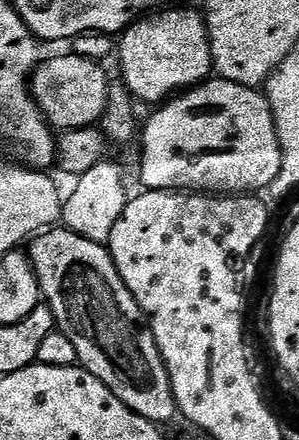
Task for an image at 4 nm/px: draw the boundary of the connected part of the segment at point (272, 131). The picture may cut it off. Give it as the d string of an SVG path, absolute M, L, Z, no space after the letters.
M218 76L212 77L206 82L201 82L197 86L192 86L190 90L182 91L178 96L162 103L142 127L141 140L142 136L143 167L140 168L139 174L143 177L144 187L147 190L178 190L180 192L206 192L216 196L247 196L252 192L263 192L259 190L266 191L273 184L275 177L281 172L283 149L279 143L273 112L270 104L267 103L266 93L260 92L256 87L242 86Z

